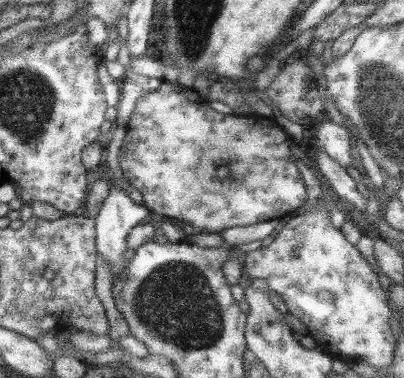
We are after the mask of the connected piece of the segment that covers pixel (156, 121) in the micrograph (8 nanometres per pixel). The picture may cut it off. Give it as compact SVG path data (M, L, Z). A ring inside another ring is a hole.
M163 81L157 89L144 93L137 98L133 111L131 112L127 125L124 125L125 135L123 136L122 145L119 148L119 167L123 177L131 187L135 187L143 199L143 207L150 213L159 214L165 219L177 219L187 222L191 228L198 233L221 233L229 227L245 227L254 225L271 219L291 215L305 203L305 185L302 181L297 167L293 164L295 156L289 151L289 144L292 139L275 120L270 118L261 118L255 116L234 116L233 114L222 114L215 112L207 105L207 99L195 92L191 87L179 85L177 82L168 84ZM227 169L229 175L219 177L217 171Z

